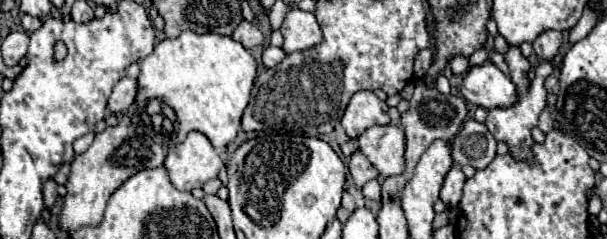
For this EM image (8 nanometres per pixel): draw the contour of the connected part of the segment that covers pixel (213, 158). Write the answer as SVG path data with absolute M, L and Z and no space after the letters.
M192 130L182 144L172 146L164 160L170 182L178 190L202 188L204 182L218 176L222 164L222 158L208 138L196 130Z

